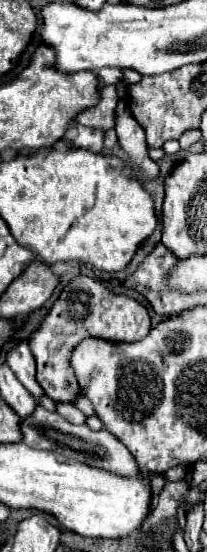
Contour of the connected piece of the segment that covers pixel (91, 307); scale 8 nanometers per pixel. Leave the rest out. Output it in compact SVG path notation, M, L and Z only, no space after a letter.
M77 275L67 287L63 287L51 311L45 315L39 329L31 333L29 347L37 361L37 381L45 395L53 401L73 401L79 395L79 385L69 367L71 349L85 337L101 337L109 341L141 341L151 329L147 309L125 295L111 293L99 279Z

